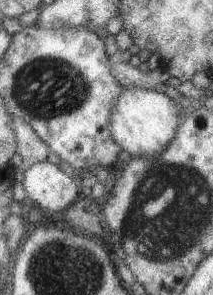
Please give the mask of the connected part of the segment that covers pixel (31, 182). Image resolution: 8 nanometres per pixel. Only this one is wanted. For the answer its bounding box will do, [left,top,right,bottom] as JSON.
[22,162,80,212]

